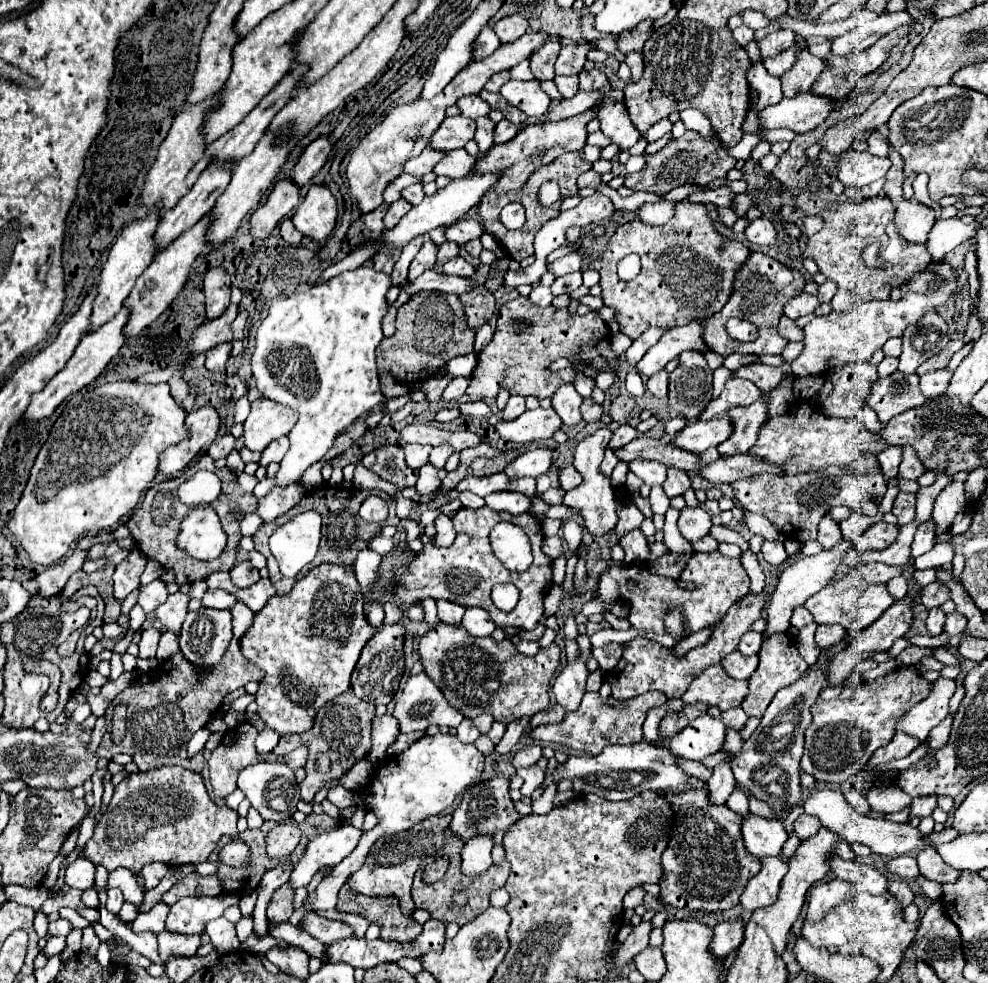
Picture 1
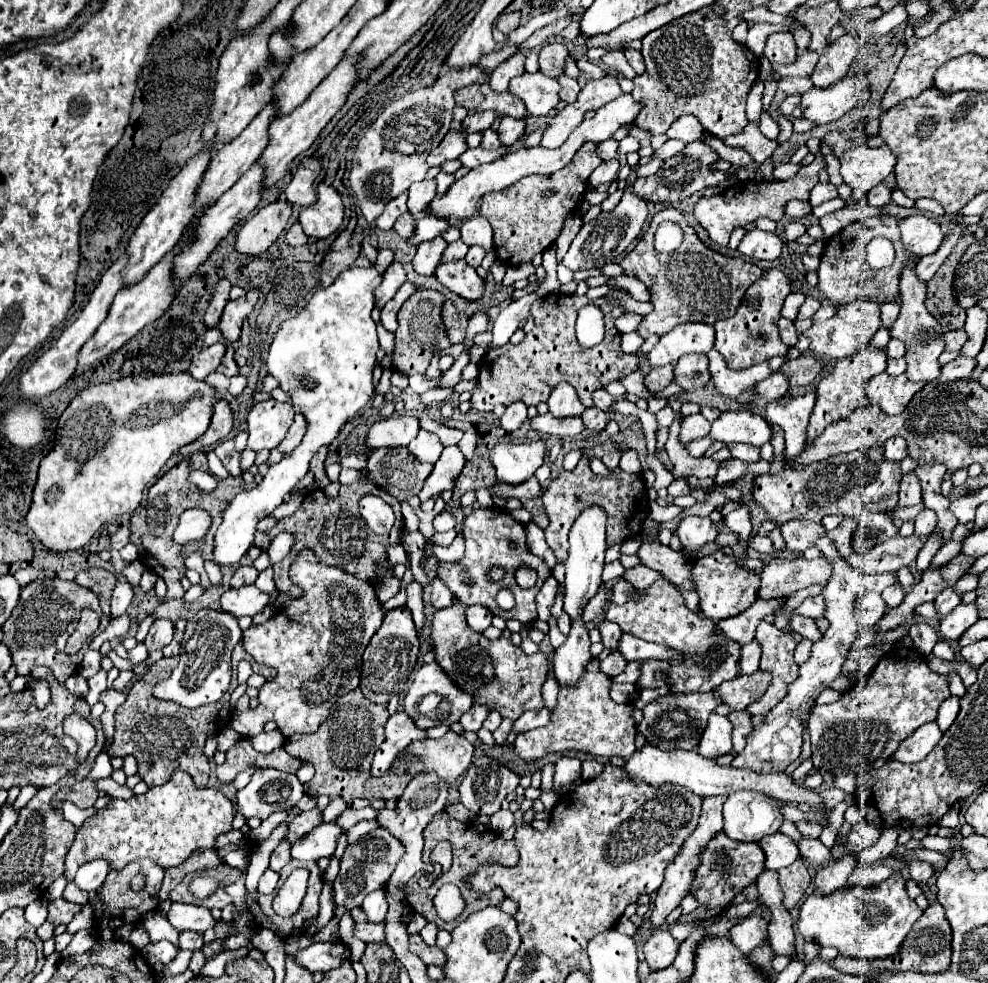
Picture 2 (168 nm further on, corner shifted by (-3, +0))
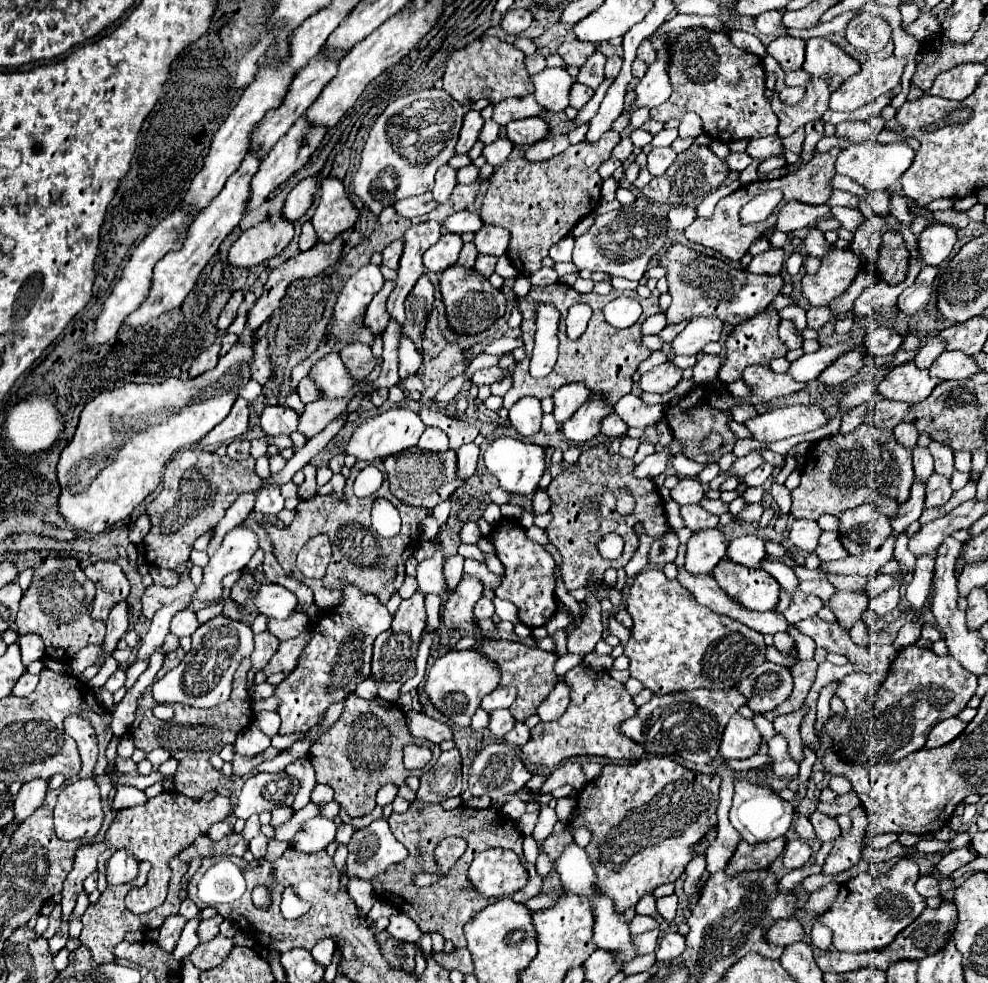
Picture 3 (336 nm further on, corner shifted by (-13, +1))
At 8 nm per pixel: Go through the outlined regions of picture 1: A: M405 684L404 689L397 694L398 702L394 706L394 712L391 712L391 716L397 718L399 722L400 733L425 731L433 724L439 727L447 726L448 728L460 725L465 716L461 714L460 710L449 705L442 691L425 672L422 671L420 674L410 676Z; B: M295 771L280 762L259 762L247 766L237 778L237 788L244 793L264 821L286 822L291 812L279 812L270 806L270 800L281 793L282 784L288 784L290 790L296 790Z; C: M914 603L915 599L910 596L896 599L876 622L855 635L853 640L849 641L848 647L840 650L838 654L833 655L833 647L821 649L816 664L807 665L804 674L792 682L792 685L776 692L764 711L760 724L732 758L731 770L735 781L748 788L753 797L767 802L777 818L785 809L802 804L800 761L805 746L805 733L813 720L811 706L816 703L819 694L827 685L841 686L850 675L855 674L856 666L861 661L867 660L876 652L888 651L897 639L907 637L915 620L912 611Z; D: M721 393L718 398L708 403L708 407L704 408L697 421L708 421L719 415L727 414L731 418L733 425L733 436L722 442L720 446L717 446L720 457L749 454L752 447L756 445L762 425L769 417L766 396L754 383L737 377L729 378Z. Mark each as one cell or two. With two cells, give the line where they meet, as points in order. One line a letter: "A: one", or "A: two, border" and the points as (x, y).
A: one
B: one
C: two, border (834, 655), (827, 666), (826, 678), (828, 684)
D: two, border (763, 394), (747, 405), (732, 407), (725, 413)

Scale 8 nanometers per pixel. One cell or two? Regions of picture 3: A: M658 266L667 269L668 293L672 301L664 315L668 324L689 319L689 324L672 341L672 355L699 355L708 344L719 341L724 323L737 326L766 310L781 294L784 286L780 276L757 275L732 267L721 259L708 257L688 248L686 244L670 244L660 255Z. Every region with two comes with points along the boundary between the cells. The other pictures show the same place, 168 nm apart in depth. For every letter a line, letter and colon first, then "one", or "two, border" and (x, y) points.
A: two, border (690, 320), (697, 316), (716, 316), (724, 322)

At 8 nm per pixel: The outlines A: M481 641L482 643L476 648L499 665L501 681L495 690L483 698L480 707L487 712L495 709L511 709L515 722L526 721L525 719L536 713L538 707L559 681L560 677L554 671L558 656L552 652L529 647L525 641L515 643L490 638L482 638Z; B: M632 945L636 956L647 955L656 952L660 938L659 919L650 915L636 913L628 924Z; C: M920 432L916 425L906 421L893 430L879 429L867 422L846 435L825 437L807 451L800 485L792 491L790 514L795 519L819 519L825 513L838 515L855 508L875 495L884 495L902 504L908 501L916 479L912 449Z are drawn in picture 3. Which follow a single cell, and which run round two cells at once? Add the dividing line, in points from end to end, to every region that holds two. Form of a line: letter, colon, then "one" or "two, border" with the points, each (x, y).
A: two, border (499, 686), (512, 685), (517, 689), (516, 696), (510, 706), (511, 708)
B: two, border (657, 928), (643, 932), (630, 935)
C: two, border (892, 430), (894, 438), (911, 450)

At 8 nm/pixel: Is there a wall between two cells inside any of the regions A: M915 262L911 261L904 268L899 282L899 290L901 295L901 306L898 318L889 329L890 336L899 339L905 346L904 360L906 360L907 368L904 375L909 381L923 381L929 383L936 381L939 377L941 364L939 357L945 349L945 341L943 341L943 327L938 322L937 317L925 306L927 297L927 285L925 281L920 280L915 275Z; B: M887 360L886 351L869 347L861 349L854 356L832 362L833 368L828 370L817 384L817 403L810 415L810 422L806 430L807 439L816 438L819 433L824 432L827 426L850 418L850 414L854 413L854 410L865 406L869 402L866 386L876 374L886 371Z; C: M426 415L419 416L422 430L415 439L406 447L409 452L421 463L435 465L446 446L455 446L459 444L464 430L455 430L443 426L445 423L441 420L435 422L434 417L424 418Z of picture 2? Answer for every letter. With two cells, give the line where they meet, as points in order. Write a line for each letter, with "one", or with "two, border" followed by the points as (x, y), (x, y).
A: one
B: one
C: two, border (422, 430), (425, 429), (433, 433), (444, 446)

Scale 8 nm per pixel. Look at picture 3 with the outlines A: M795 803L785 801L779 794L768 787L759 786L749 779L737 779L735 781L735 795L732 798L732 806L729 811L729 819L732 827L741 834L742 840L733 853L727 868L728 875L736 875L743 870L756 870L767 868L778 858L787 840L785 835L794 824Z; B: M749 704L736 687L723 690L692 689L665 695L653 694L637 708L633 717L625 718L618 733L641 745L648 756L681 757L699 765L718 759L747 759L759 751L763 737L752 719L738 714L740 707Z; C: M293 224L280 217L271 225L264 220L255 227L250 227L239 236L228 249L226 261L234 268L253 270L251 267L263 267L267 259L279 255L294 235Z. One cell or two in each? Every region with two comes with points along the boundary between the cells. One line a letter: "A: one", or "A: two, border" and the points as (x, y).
A: two, border (783, 836), (777, 836), (771, 840), (753, 844), (744, 839), (742, 840)
B: two, border (737, 713), (724, 726), (718, 748), (719, 756)
C: one

